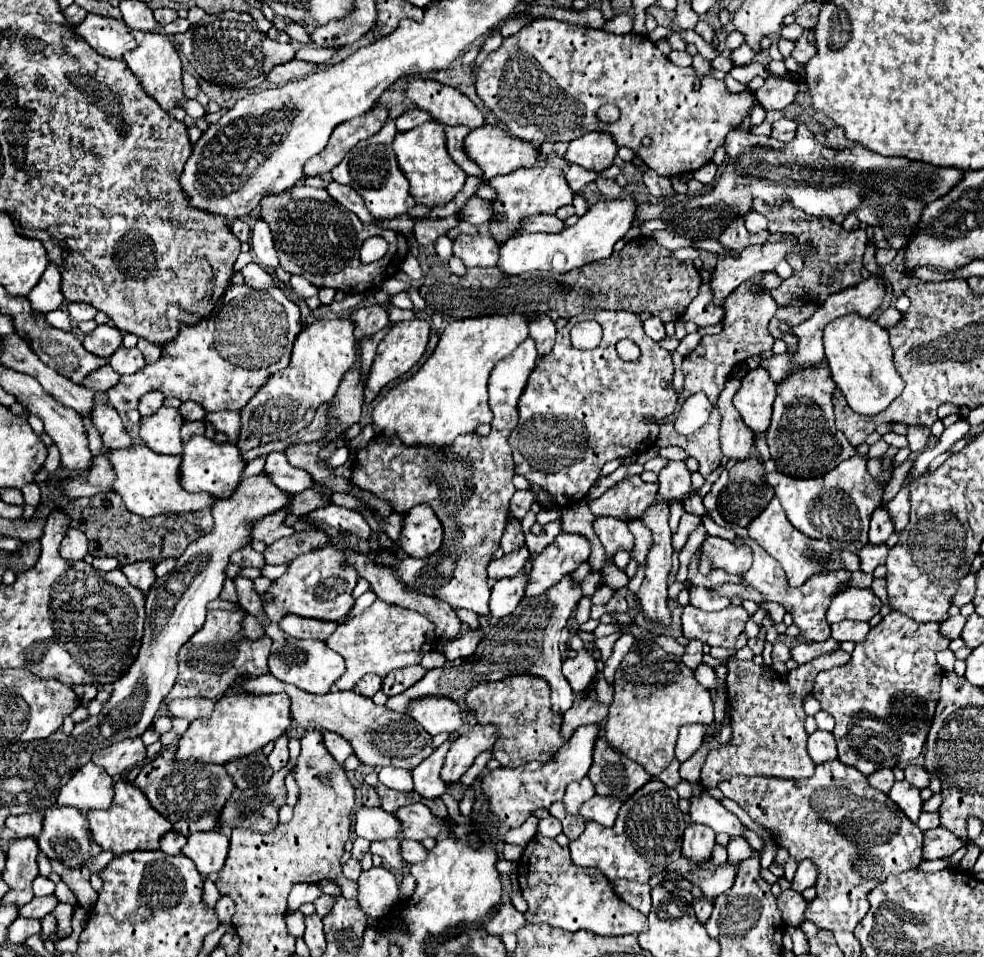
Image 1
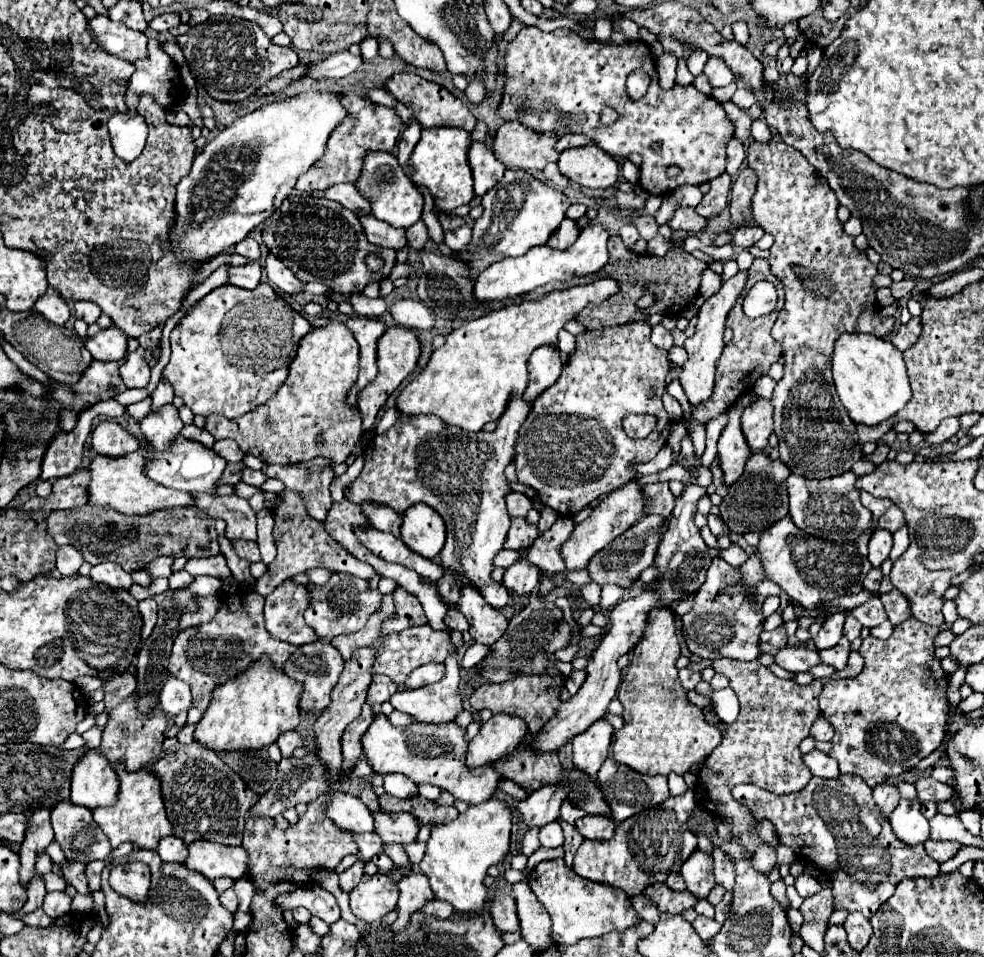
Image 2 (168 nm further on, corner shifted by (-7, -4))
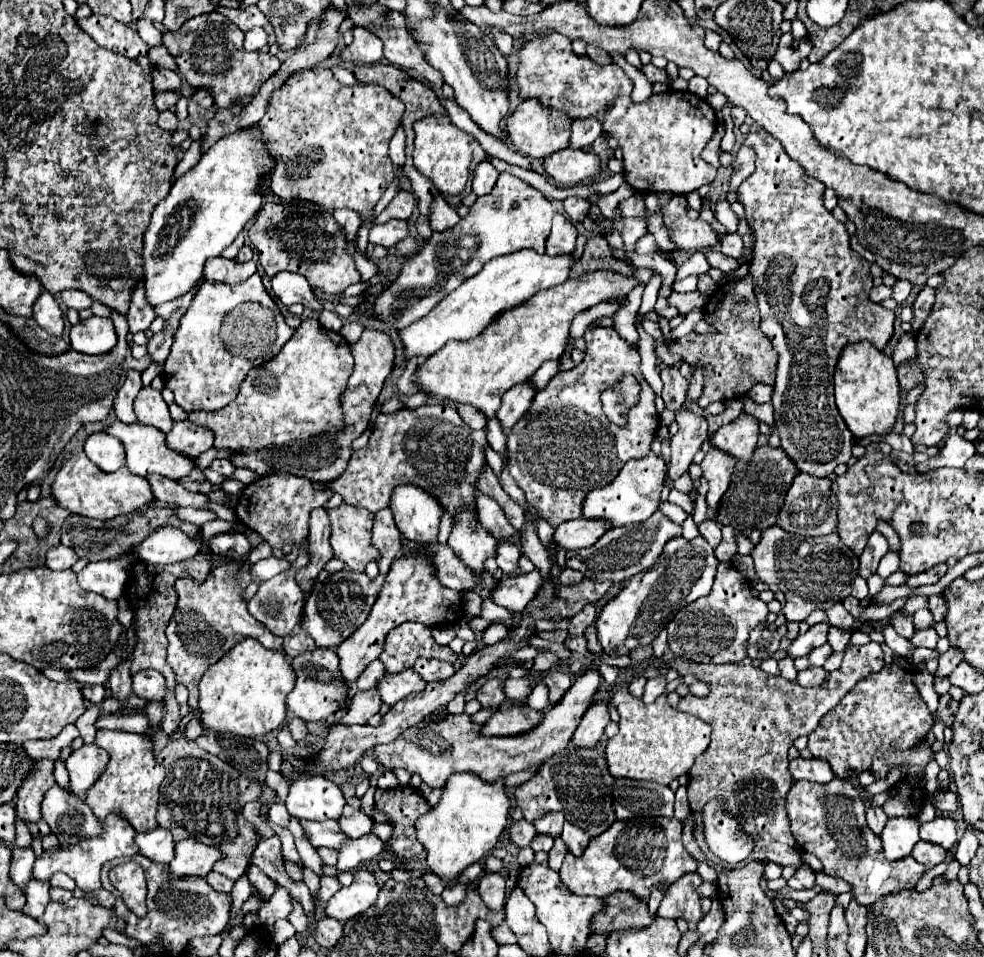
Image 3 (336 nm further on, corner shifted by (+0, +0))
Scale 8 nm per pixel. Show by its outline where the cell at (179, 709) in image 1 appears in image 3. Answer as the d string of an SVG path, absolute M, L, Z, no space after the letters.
M142 670L136 676L132 676L132 692L138 698L144 698L146 702L164 702L164 676L160 676L160 672L156 670Z

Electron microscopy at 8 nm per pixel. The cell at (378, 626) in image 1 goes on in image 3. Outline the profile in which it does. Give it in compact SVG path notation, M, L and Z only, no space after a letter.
M404 622L392 632L388 632L384 650L380 654L386 674L400 674L416 662L416 658L438 658L450 664L456 662L458 654L450 646L440 646L432 638L432 628L418 622Z

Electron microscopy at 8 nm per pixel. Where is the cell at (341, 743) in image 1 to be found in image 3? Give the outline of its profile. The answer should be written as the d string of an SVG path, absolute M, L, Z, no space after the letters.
M368 690L368 692L356 692L352 696L352 702L348 706L348 712L342 716L340 724L344 726L354 726L354 724L366 724L370 716L378 714L382 706L380 694L376 690Z

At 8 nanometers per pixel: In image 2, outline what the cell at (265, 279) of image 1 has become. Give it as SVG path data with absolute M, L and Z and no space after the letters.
M247 262L245 266L229 268L229 284L253 290L259 284L259 262Z

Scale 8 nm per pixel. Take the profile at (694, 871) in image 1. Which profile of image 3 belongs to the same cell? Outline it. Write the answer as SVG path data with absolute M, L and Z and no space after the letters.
M614 892L604 898L606 910L594 916L592 932L614 932L626 928L646 928L656 916L648 912L648 904L640 904L632 892Z

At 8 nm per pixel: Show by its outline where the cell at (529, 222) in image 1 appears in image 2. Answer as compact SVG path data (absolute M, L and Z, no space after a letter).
M565 218L563 222L561 222L561 228L555 232L555 236L551 236L551 240L547 242L547 246L551 246L551 248L557 248L557 250L565 250L565 248L569 248L571 244L575 244L575 240L577 240L577 236L579 236L579 224L575 222L575 220L571 220L571 218Z

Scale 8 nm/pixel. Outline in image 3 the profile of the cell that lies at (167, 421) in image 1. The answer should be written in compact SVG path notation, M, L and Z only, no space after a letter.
M144 388L136 400L134 400L134 412L138 416L138 422L140 424L148 424L148 426L154 426L162 432L168 432L174 424L172 416L170 416L170 410L168 410L168 404L164 402L162 394L154 388Z

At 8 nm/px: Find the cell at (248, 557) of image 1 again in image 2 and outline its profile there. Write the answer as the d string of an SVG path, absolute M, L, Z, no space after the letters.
M233 540L231 542L235 552L241 556L241 558L247 558L251 562L259 562L259 546L257 542L251 542L251 540Z

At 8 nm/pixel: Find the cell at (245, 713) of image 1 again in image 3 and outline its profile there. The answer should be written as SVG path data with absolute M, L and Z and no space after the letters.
M246 638L220 658L200 680L200 720L206 730L232 732L238 736L264 736L286 718L286 694L294 688L296 676L282 652L264 648L258 640Z

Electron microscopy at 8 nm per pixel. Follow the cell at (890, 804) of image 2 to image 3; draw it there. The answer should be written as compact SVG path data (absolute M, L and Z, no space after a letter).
M868 806L866 820L868 820L868 828L872 828L872 832L880 836L880 832L882 832L882 828L884 828L884 824L886 824L888 816L884 816L884 810L882 810L882 806L878 806L878 808L874 808L874 806Z

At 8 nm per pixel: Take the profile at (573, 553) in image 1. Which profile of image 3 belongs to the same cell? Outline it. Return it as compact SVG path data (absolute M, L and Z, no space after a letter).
M650 452L646 458L630 460L624 464L624 468L620 470L620 474L616 476L614 482L606 484L604 488L596 488L596 490L588 492L580 518L604 520L608 524L608 528L628 526L634 522L648 520L658 510L664 476L666 476L666 466L664 466L664 460L660 458L660 454Z

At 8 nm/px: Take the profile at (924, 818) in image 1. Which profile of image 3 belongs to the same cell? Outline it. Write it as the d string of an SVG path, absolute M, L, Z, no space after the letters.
M938 816L938 818L920 826L920 840L940 844L942 848L952 850L958 840L956 822L950 816Z

